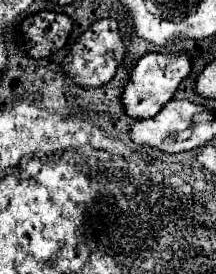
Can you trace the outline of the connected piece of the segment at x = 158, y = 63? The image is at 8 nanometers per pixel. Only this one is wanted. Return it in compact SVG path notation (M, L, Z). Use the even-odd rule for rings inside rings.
M188 51L182 53L146 53L142 59L138 59L130 83L126 85L122 93L124 109L130 117L148 119L154 117L168 101L174 99L178 87L182 81L192 73L192 55Z

